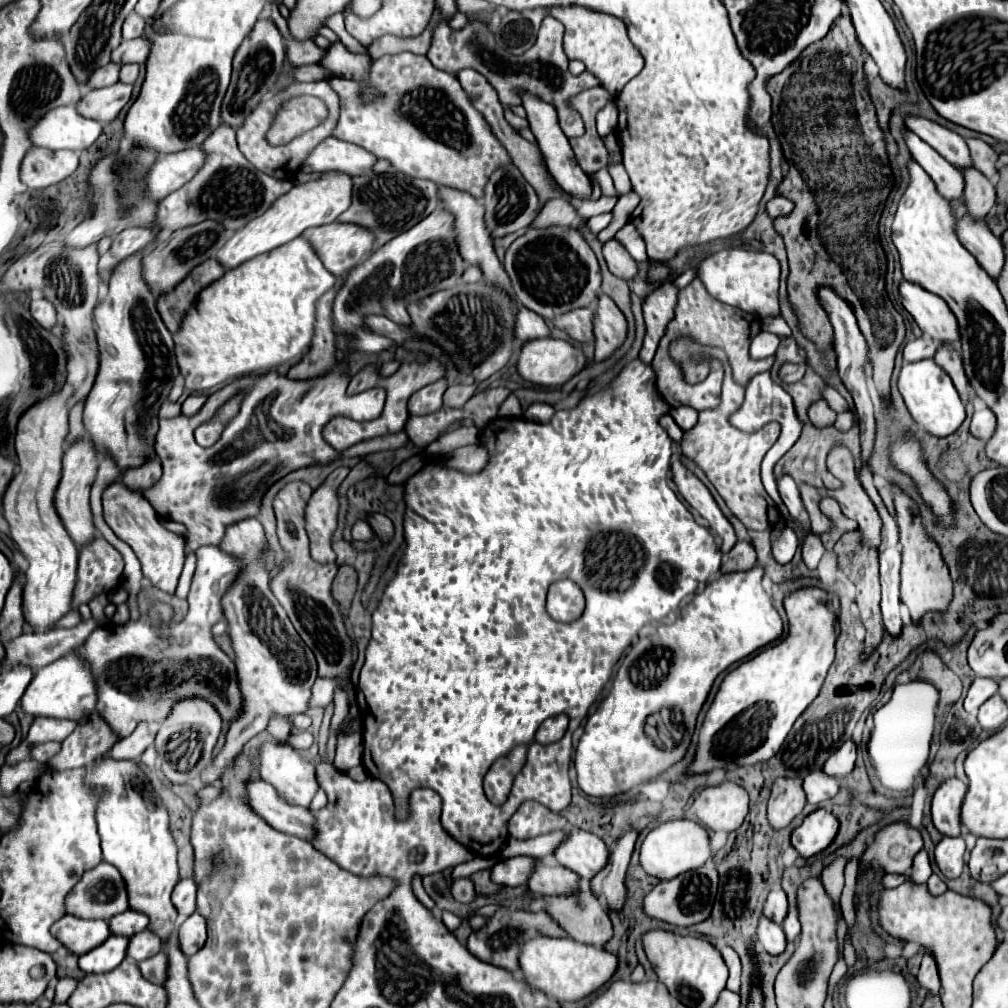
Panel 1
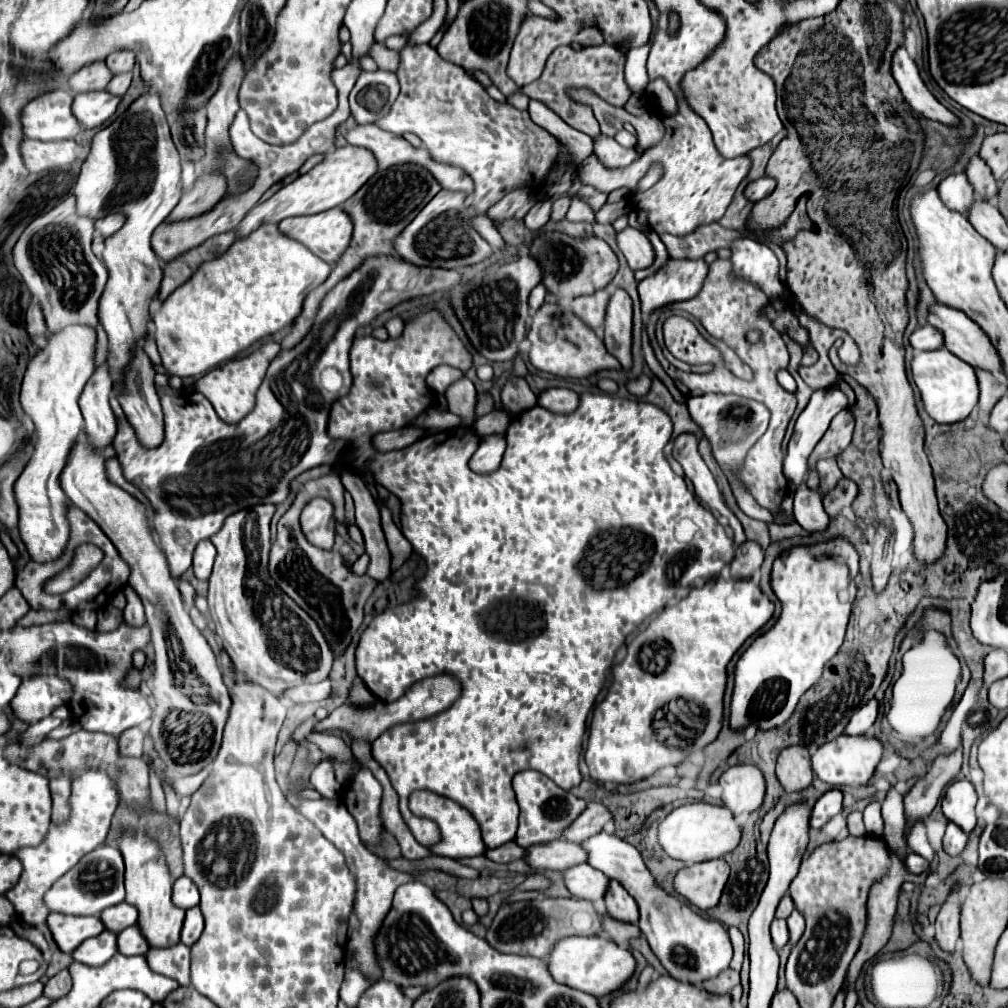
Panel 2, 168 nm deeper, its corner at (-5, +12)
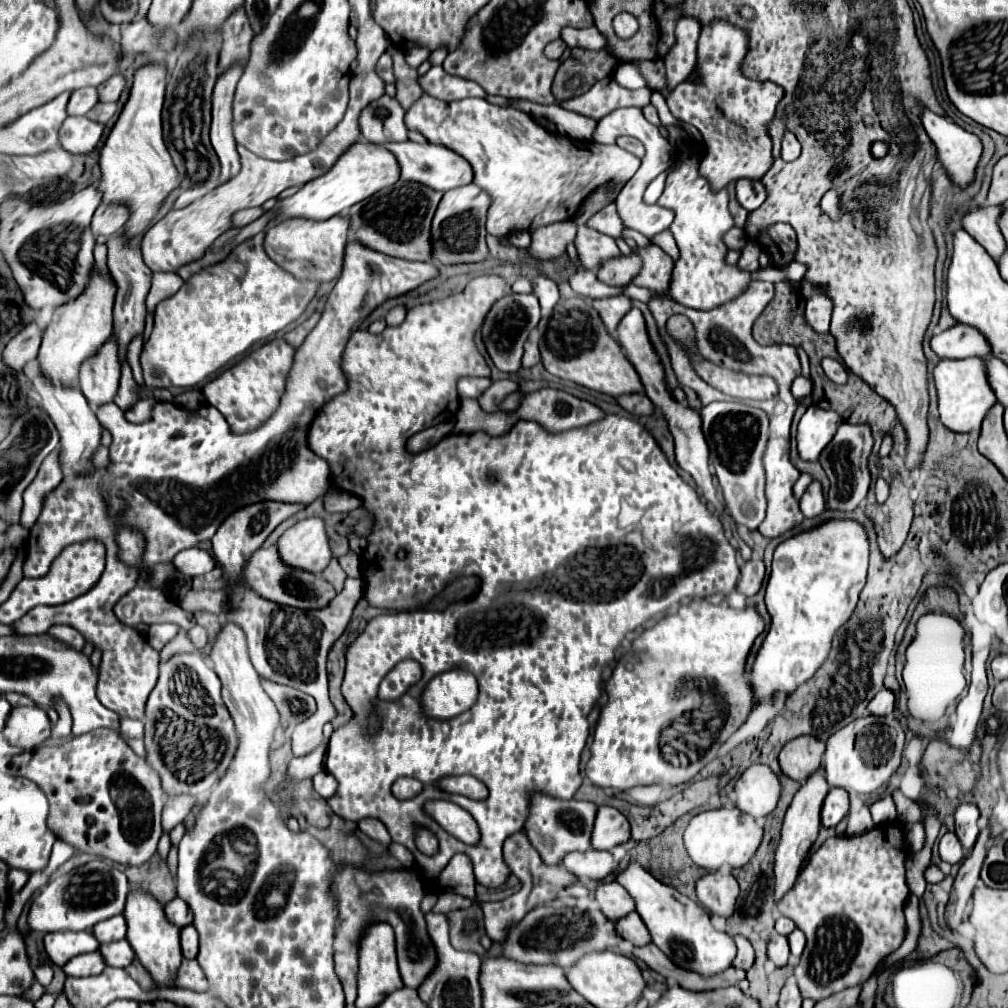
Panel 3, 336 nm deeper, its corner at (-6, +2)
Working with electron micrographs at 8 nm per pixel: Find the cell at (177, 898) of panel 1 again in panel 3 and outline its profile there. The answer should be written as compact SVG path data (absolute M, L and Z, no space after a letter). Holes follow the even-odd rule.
M178 896L164 906L164 914L166 914L166 918L168 918L174 926L178 926L178 928L192 924L192 912L190 912L188 904L186 904L184 900L180 900Z

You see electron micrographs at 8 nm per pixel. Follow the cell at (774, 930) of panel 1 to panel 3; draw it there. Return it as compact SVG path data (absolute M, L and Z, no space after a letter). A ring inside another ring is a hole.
M774 932L768 942L768 960L772 960L778 968L782 968L782 966L786 966L788 956L790 956L790 948L788 948L786 936L780 936Z

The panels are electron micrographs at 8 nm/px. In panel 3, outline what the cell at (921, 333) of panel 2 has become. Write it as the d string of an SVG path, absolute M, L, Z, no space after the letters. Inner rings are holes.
M956 324L944 330L942 334L934 336L930 346L940 358L954 358L954 360L992 354L992 346L988 346L988 338L984 338L980 330L964 324Z

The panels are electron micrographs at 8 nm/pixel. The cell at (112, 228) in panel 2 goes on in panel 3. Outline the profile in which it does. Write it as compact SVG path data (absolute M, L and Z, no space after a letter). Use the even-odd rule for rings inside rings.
M102 202L94 212L92 232L94 232L94 236L110 236L110 234L118 232L126 220L128 220L126 206L104 206L104 202Z

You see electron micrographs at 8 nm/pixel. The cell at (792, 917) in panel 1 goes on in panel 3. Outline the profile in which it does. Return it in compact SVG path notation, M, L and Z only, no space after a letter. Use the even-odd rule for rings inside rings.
M794 930L790 936L788 936L788 942L790 942L790 952L794 958L800 958L802 956L802 950L804 950L804 944L806 944L806 936L802 930Z

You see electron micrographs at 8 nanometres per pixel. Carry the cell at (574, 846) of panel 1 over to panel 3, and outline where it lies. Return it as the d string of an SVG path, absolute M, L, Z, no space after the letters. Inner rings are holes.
M630 864L626 872L616 874L616 882L622 884L638 904L638 914L652 934L652 942L680 968L694 970L698 974L718 974L732 966L736 956L736 944L726 932L714 930L710 914L692 898L680 894L672 886L658 882L638 864Z

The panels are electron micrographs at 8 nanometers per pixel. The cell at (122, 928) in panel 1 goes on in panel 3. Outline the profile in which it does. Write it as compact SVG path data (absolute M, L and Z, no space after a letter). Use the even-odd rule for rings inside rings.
M112 916L110 920L104 920L104 922L98 922L94 928L92 928L92 934L96 934L96 940L100 944L106 944L106 942L116 942L116 940L122 940L126 936L126 920L124 916Z

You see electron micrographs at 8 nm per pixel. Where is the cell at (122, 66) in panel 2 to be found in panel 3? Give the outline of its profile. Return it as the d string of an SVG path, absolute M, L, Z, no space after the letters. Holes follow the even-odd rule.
M114 74L106 82L98 86L98 100L100 102L116 102L124 90L124 78L120 74Z

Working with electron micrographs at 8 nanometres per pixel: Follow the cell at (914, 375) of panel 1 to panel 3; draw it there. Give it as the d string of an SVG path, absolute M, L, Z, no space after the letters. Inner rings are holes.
M984 358L940 360L940 364L934 368L934 382L938 390L938 410L942 424L954 432L980 430L988 410L996 404L996 396L992 394L988 376L984 374Z

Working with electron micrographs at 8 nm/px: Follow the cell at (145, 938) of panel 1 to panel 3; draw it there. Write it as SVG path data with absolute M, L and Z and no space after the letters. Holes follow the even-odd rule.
M128 940L104 944L100 946L100 954L104 954L108 966L116 966L116 968L126 968L134 960L134 950L130 948Z

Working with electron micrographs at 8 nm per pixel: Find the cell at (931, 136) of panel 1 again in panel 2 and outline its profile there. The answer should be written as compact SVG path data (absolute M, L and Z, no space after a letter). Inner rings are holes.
M979 154L969 160L965 172L967 172L967 178L969 178L969 182L973 184L977 196L987 198L987 200L995 200L997 190L999 190L997 180L993 178L991 170L987 168L987 164L983 162L983 158L981 158Z

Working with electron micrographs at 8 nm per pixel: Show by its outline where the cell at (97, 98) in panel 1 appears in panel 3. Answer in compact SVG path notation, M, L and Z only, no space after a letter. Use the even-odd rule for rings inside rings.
M70 116L60 128L60 146L70 154L88 154L100 142L104 126L86 116Z

